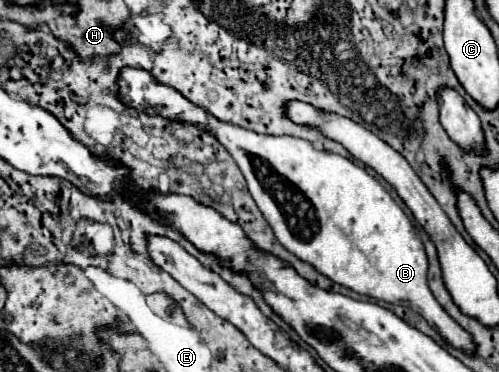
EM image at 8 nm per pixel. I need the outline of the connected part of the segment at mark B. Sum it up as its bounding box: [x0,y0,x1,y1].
[119,68,471,350]

